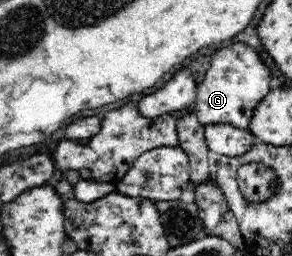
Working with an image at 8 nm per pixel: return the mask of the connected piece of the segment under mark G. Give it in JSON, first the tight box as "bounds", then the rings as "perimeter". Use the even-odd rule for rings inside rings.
{"bounds":[193,42,271,129],"perimeter":[[[237,42],[233,46],[217,50],[211,56],[206,76],[196,87],[197,94],[193,111],[205,127],[228,124],[238,129],[248,129],[257,105],[271,90],[271,78],[271,71],[251,46]]]}

